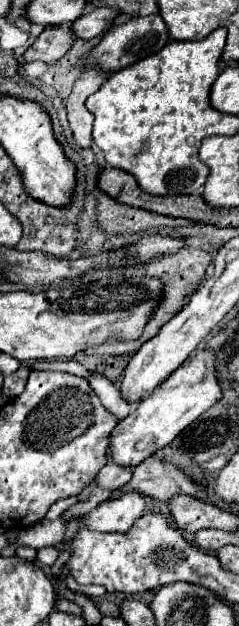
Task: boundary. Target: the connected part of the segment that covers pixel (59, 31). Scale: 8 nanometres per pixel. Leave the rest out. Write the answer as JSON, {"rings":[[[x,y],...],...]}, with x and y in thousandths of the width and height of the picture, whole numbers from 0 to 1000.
{"rings":[[[251,38],[251,42],[201,42],[159,61],[151,67],[109,80],[109,86],[92,89],[100,99],[142,99],[142,96],[176,96],[201,102],[243,99],[310,70],[318,58],[301,54],[293,38]]]}

